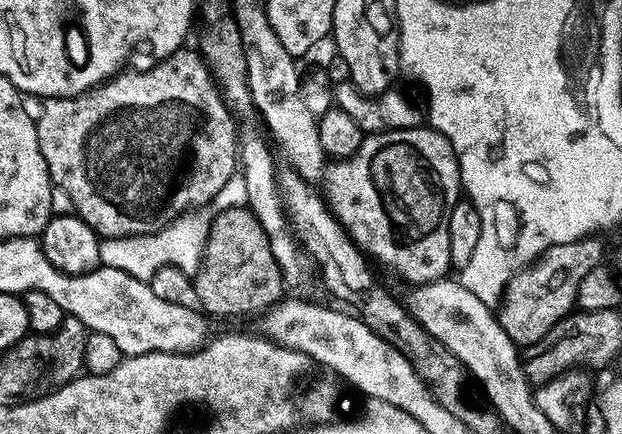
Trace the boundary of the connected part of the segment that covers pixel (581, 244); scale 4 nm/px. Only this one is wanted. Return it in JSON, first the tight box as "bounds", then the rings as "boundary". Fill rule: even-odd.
{"bounds":[498,235,605,346],"boundary":[[[593,235],[545,249],[531,265],[521,269],[508,282],[508,288],[504,290],[498,306],[498,316],[500,326],[517,346],[539,346],[555,330],[556,324],[573,312],[582,279],[586,279],[594,267],[605,264],[602,238]]]}

